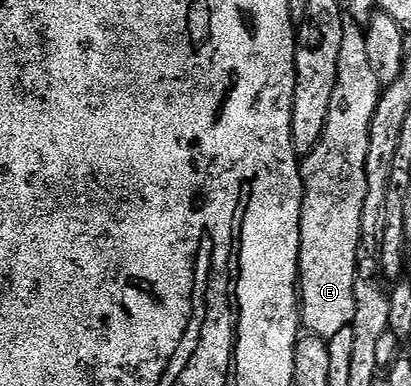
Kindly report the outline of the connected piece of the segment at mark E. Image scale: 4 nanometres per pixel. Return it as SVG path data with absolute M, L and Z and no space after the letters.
M352 20L343 24L343 48L339 52L339 76L335 96L331 96L331 112L323 128L319 144L301 162L301 179L305 185L301 209L301 264L299 267L299 322L308 333L330 339L335 332L352 326L355 316L355 272L357 249L361 243L361 221L367 196L367 148L369 125L381 99L383 85L372 71L367 58L365 31Z

